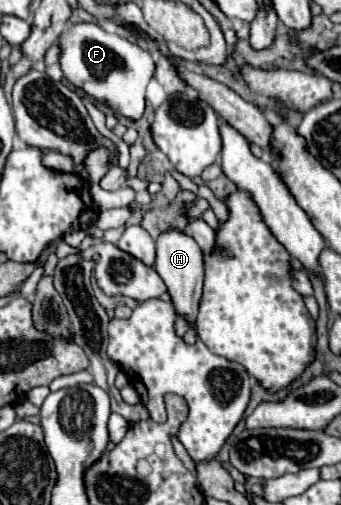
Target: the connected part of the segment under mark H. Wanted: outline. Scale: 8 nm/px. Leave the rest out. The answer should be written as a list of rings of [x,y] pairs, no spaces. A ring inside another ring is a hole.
[[[179,230],[163,232],[157,240],[155,270],[167,286],[177,318],[183,318],[189,324],[189,328],[195,328],[195,316],[197,316],[201,288],[203,288],[203,258],[201,258],[201,248],[197,246],[197,242],[193,238],[187,238]]]

